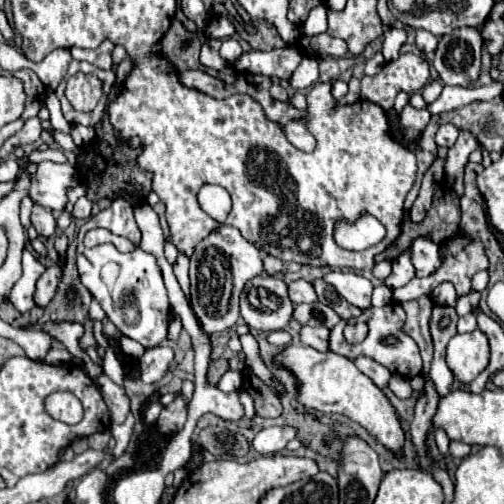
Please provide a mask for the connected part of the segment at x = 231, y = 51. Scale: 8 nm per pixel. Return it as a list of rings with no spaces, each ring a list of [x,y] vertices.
[[[233,38],[223,40],[223,46],[221,46],[221,58],[225,58],[225,62],[229,62],[229,64],[233,66],[233,62],[235,62],[241,54],[243,54],[243,50],[241,50],[241,46],[239,46],[237,40],[233,40]]]

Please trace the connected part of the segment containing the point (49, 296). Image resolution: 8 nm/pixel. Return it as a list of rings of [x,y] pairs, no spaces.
[[[53,266],[51,270],[45,270],[45,274],[37,280],[37,288],[35,288],[35,296],[33,298],[35,298],[35,304],[39,308],[49,306],[49,302],[53,300],[57,284],[59,284],[59,276],[61,276],[59,266]]]

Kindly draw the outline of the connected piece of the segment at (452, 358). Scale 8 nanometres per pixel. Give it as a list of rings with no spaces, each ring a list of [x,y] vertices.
[[[481,330],[455,334],[447,346],[447,364],[459,382],[469,384],[489,364],[489,342]]]

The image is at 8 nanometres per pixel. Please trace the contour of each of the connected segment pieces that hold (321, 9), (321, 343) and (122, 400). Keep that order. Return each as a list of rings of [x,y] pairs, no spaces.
[[[321,4],[321,6],[317,6],[317,8],[313,8],[309,12],[309,18],[299,28],[299,32],[301,32],[301,36],[309,36],[311,38],[311,36],[317,36],[317,34],[321,34],[325,30],[327,30],[327,6]]]
[[[301,326],[299,330],[299,338],[303,344],[315,348],[315,350],[329,350],[327,348],[327,338],[329,338],[329,330],[327,328],[313,328],[313,326]]]
[[[99,374],[95,378],[95,384],[101,390],[103,400],[111,412],[111,422],[121,424],[125,420],[125,416],[129,414],[129,398],[125,394],[125,388],[115,384],[107,374]]]

